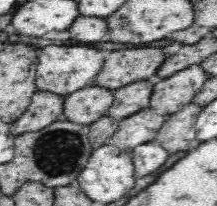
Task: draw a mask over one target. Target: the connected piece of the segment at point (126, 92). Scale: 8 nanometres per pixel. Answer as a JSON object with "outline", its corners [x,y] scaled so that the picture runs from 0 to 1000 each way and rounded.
{"outline":[[[641,393],[604,403],[585,422],[558,422],[530,442],[530,490],[502,519],[502,558],[539,583],[650,539],[659,519],[691,519],[696,442],[705,403],[696,393]]]}

